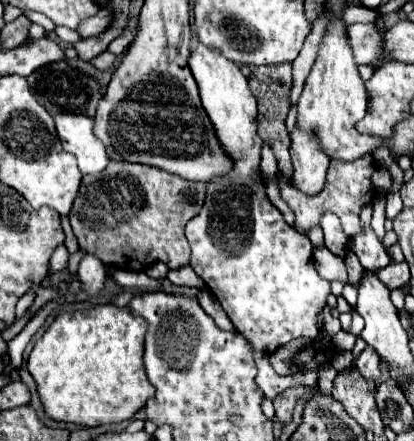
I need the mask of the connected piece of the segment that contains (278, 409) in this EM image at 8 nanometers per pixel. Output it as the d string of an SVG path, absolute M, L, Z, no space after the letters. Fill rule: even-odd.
M297 386L297 388L289 388L285 392L281 392L273 404L275 404L275 416L279 422L291 422L291 412L295 408L295 402L303 396L303 394L309 394L313 392L313 388L303 388L303 386Z

